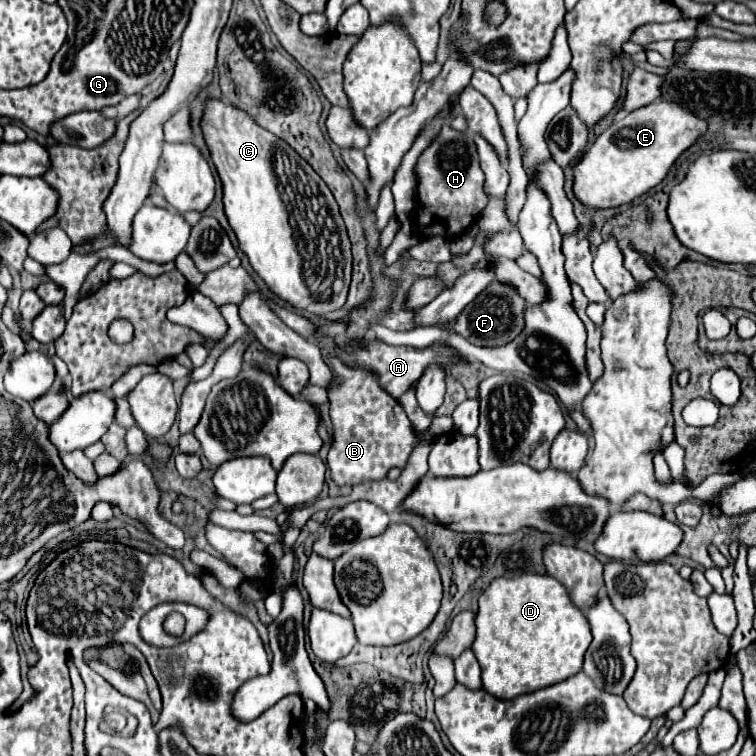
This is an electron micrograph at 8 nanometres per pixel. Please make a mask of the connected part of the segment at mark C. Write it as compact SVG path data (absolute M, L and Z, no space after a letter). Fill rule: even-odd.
M207 101L201 125L223 183L225 215L255 273L295 309L321 317L339 311L349 295L353 255L337 201L325 181L285 141L223 101ZM291 219L303 251L295 251Z

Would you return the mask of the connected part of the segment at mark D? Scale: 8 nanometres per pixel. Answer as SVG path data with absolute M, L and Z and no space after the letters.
M525 573L519 577L497 577L479 597L479 611L475 615L477 635L471 645L481 667L483 689L493 697L513 699L537 689L565 681L581 671L583 655L591 643L591 631L585 615L571 603L567 589L549 575Z

